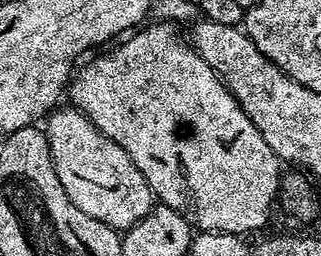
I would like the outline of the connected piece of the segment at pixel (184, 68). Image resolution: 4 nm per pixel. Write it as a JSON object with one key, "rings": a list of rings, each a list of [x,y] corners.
{"rings":[[[167,21],[149,24],[117,43],[122,45],[114,44],[108,51],[98,52],[94,61],[86,60],[72,74],[67,86],[72,108],[91,119],[107,139],[119,143],[131,155],[131,163],[139,167],[143,179],[147,179],[154,198],[171,207],[171,211],[179,211],[194,230],[246,235],[263,228],[279,197],[282,161],[267,147],[259,127],[251,123],[247,111],[239,107],[219,75],[207,67],[192,44],[181,42],[178,26]]]}

